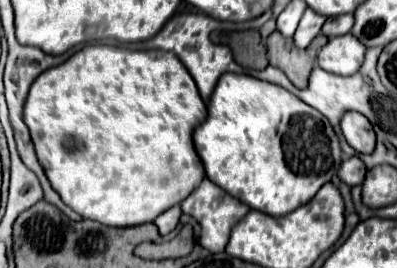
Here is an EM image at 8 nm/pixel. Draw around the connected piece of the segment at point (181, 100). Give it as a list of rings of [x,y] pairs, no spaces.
[[[86,45],[84,49],[76,51],[70,59],[66,59],[62,65],[46,69],[32,83],[28,99],[26,99],[26,107],[24,107],[24,119],[32,133],[38,161],[44,167],[46,177],[50,179],[54,191],[62,197],[62,201],[68,207],[72,207],[84,219],[92,219],[92,221],[98,221],[98,223],[110,225],[110,227],[136,227],[136,225],[152,223],[168,207],[182,203],[200,185],[200,181],[206,177],[206,171],[204,171],[204,165],[202,165],[198,153],[194,151],[192,133],[198,125],[204,123],[206,115],[208,115],[206,103],[202,101],[192,75],[188,73],[188,69],[182,65],[182,61],[174,53],[160,51],[160,49],[132,51],[132,49],[114,47],[114,45]]]

